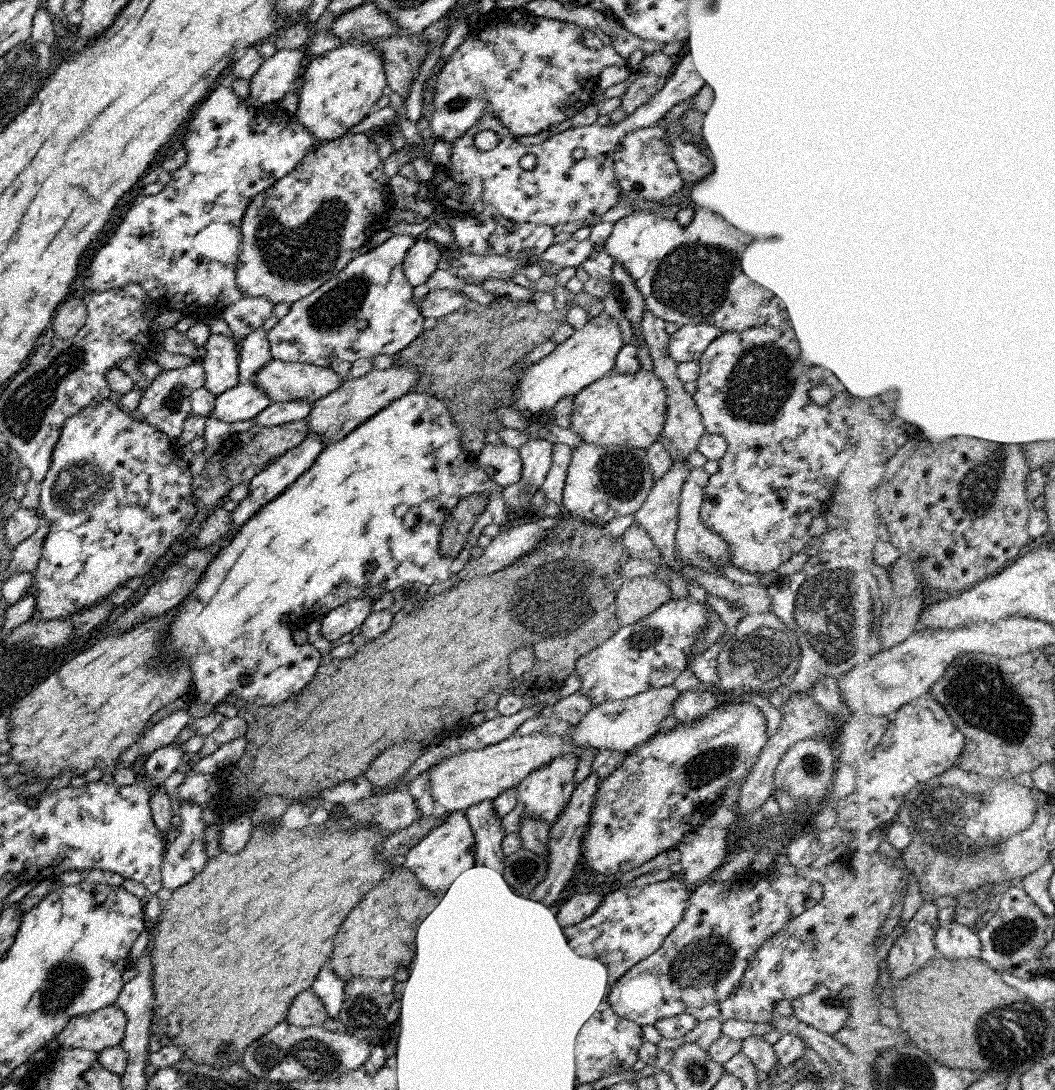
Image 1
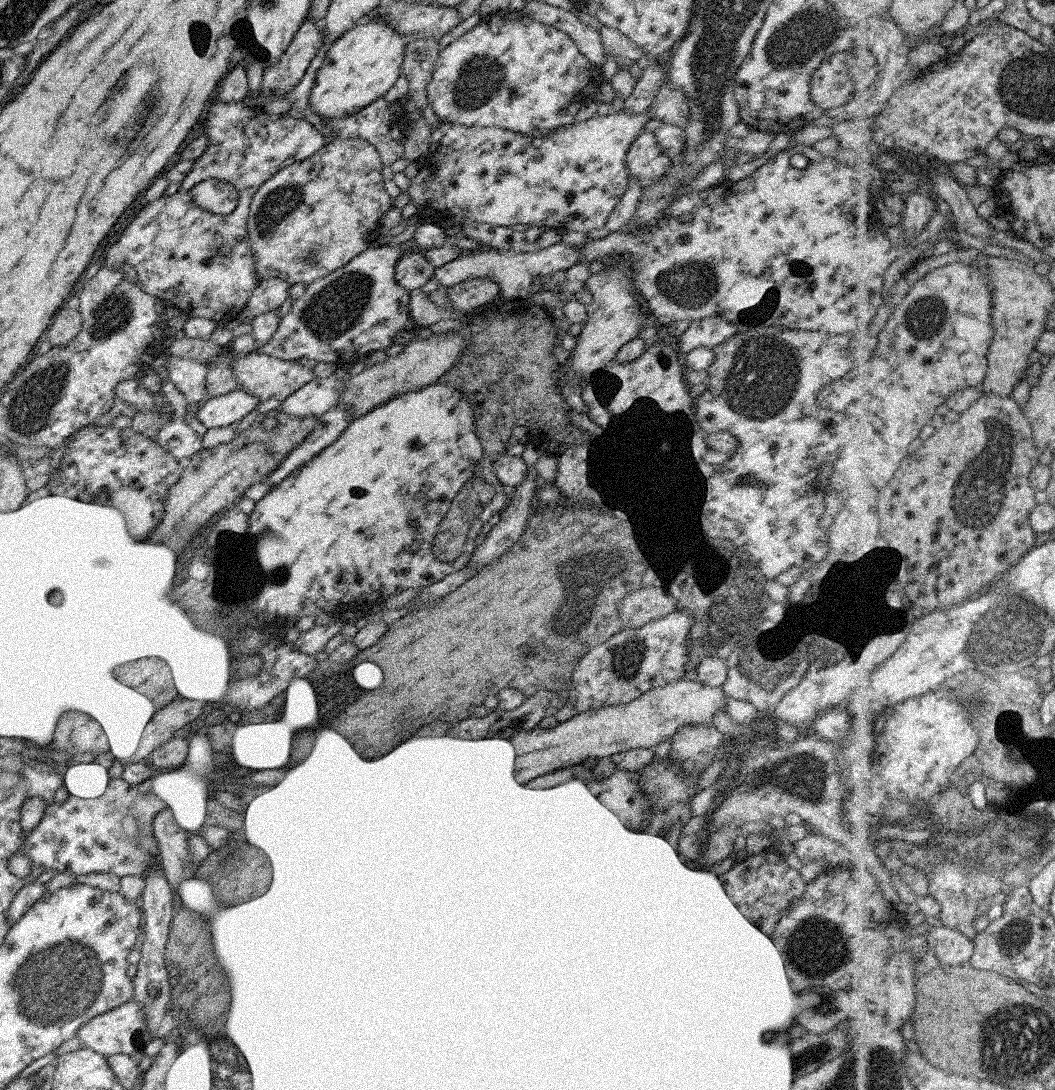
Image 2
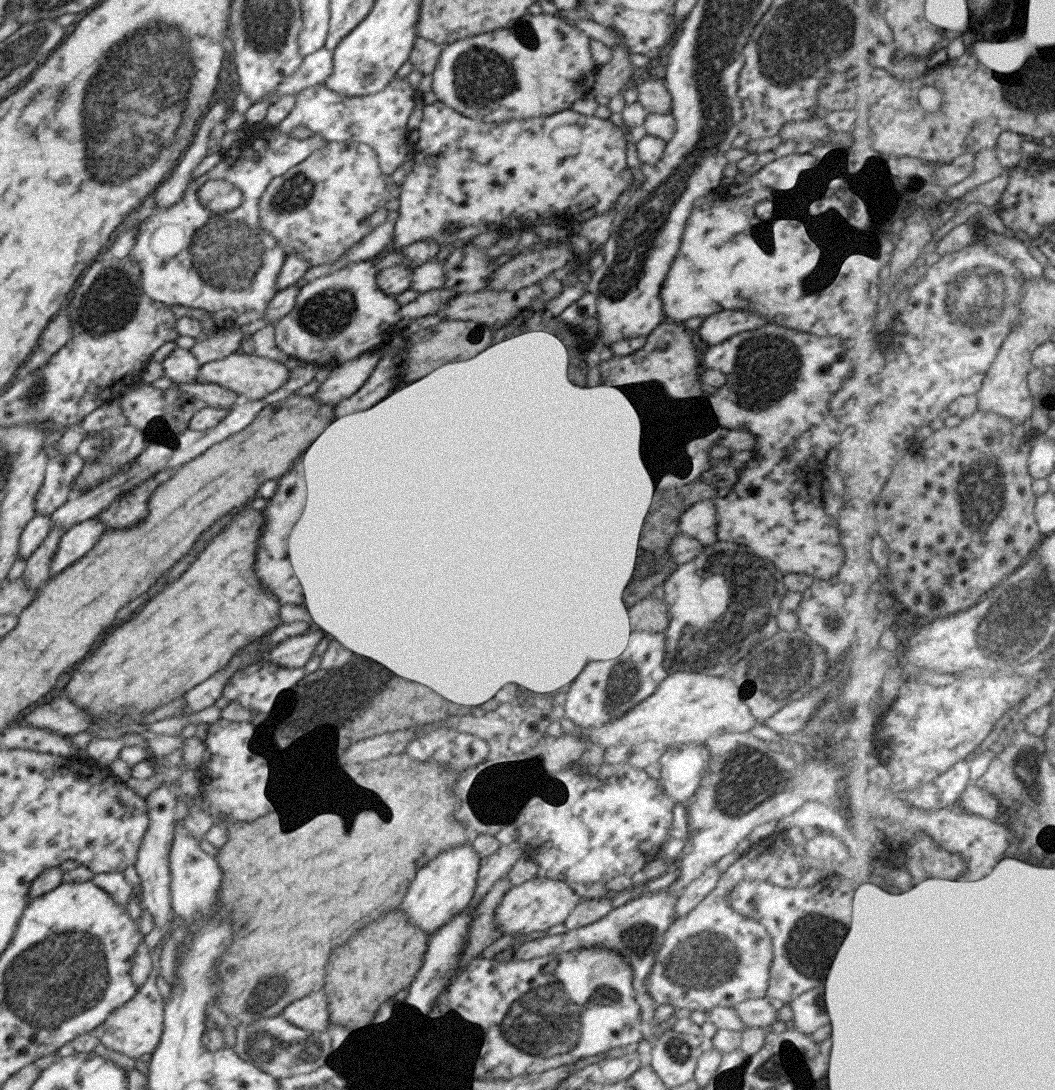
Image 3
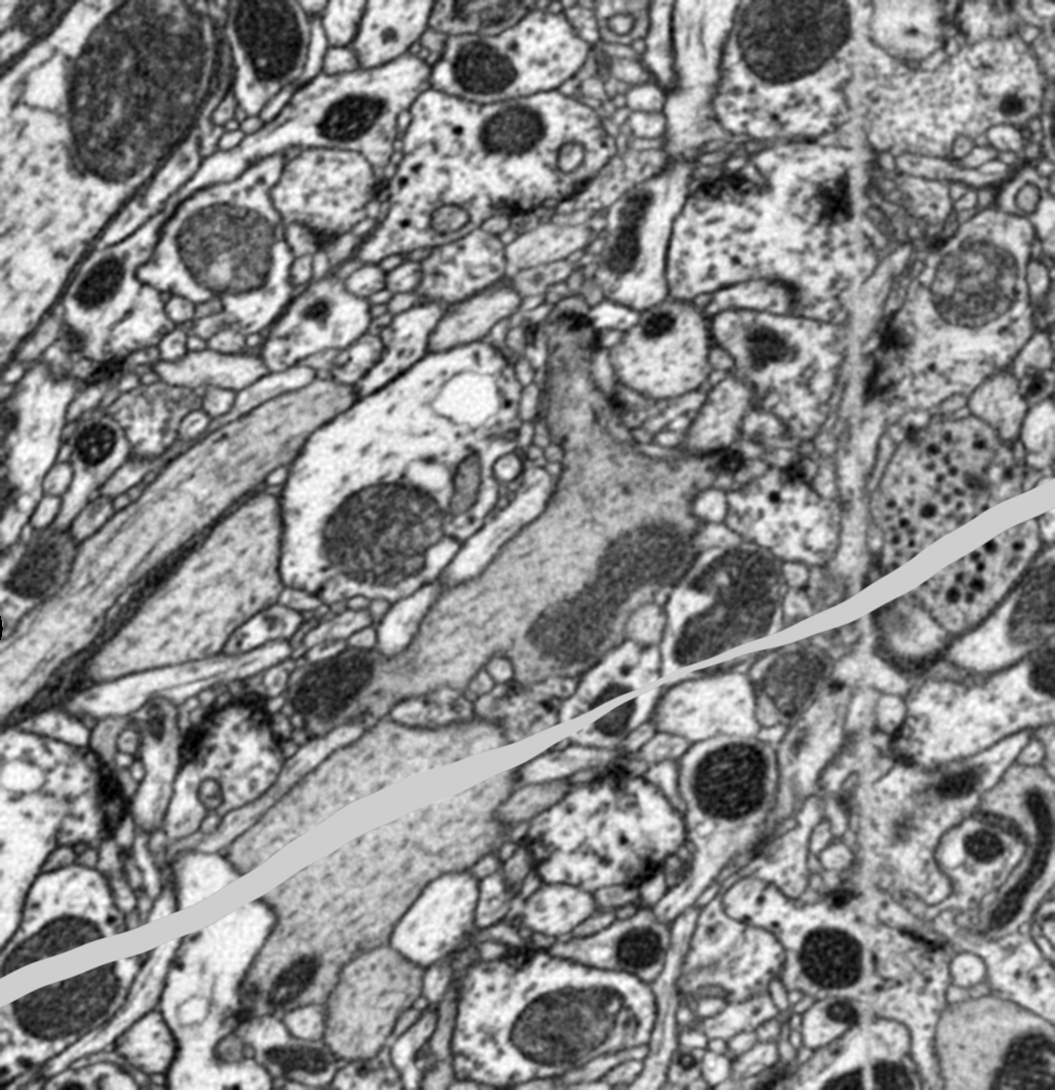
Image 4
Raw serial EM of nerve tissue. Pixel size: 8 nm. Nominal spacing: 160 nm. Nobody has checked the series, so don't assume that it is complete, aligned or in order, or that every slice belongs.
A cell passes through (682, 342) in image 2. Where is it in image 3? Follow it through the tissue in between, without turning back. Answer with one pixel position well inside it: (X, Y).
(718, 328)

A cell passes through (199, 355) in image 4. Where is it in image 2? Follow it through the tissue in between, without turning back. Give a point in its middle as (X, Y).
(265, 378)

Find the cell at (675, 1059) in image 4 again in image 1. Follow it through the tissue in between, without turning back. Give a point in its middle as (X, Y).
(692, 1071)

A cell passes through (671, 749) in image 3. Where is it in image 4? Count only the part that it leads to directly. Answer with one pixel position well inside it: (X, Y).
(665, 775)

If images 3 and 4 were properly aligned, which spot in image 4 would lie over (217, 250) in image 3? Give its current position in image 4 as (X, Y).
(212, 240)

